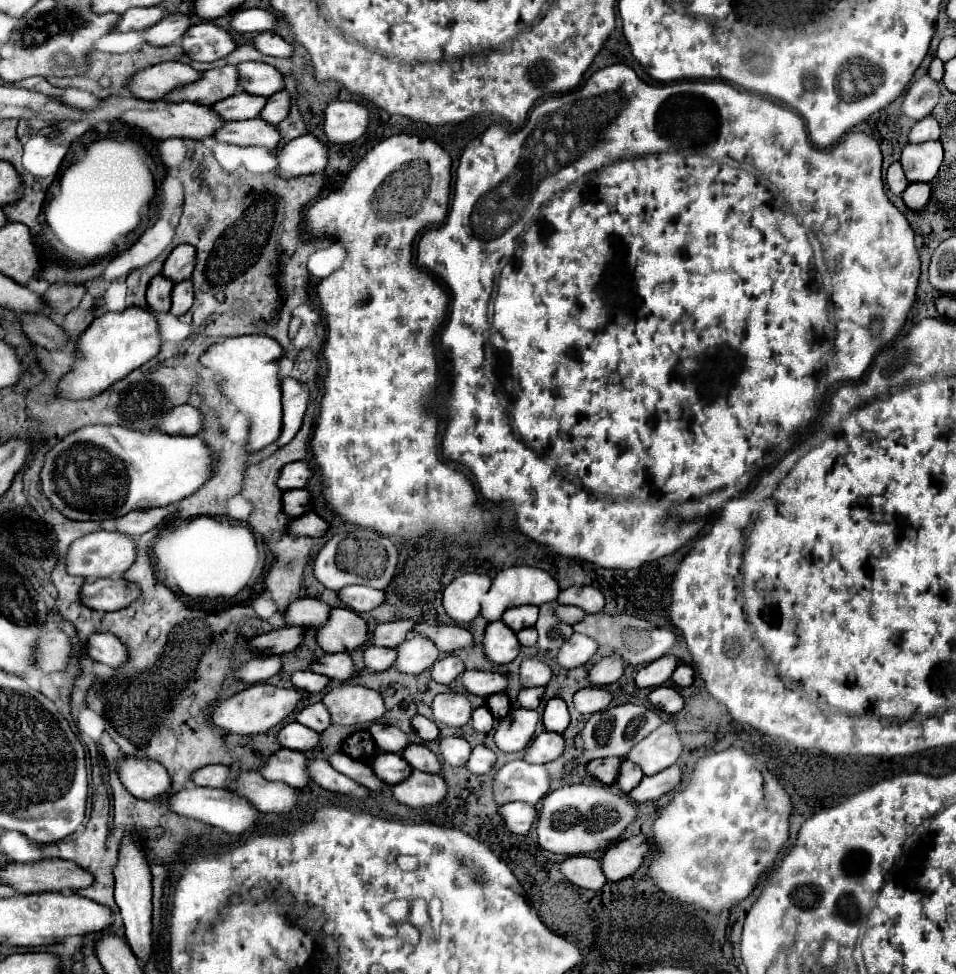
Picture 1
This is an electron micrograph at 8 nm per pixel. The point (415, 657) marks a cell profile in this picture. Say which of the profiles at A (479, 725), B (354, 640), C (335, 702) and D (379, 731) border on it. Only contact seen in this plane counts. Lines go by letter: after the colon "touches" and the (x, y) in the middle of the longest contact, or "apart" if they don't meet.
A: apart
B: apart
C: apart
D: apart

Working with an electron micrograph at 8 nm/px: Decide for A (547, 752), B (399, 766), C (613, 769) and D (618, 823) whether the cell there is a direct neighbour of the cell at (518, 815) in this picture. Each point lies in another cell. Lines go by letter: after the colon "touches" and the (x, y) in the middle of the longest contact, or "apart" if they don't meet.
A: apart
B: apart
C: apart
D: touches (537, 815)

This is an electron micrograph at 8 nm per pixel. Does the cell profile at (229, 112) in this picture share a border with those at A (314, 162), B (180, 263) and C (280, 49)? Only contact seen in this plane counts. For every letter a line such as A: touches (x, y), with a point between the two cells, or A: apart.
A: apart
B: apart
C: apart

